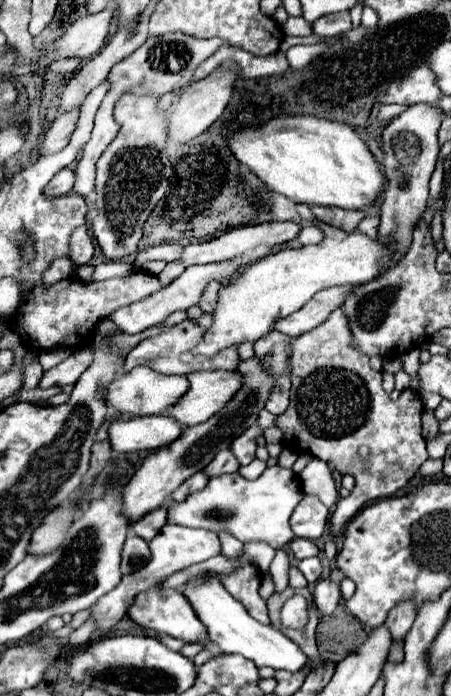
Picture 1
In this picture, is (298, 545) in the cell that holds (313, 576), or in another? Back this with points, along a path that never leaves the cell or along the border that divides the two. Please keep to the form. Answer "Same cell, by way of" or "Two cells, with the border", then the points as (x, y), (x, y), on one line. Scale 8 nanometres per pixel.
Two cells, with the border (300, 561), (312, 557), (321, 557)

